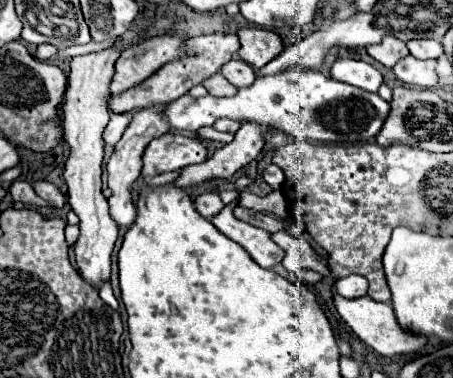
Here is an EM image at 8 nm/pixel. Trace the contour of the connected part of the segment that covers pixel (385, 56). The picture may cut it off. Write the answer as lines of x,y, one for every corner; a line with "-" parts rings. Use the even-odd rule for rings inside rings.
389,36
389,38
383,38
381,44
375,44
375,46
367,46
367,54
371,58
375,58
377,62
381,62
383,66
387,68
393,68
401,58
405,58
409,54
405,42

